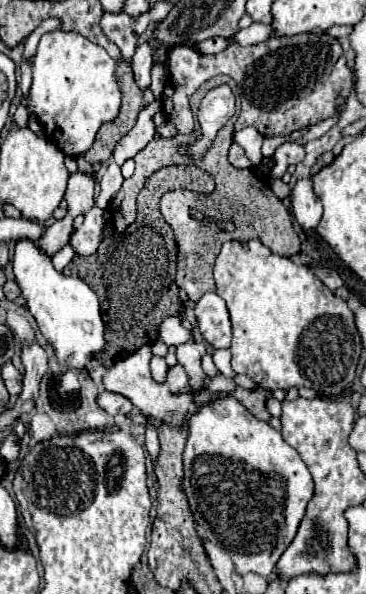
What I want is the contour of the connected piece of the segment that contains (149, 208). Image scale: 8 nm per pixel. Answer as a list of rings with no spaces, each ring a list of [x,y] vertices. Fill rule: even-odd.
[[[167,166],[157,170],[143,186],[137,198],[137,222],[129,226],[123,234],[113,234],[105,238],[99,250],[91,256],[75,256],[65,274],[75,274],[93,286],[95,294],[101,298],[101,310],[105,320],[105,350],[97,356],[107,360],[123,360],[137,352],[145,344],[153,344],[159,338],[159,326],[169,316],[179,316],[183,312],[183,302],[179,298],[179,288],[173,280],[177,244],[173,230],[163,220],[159,212],[159,198],[177,188],[187,188],[195,192],[209,194],[215,190],[213,178],[193,166]]]

